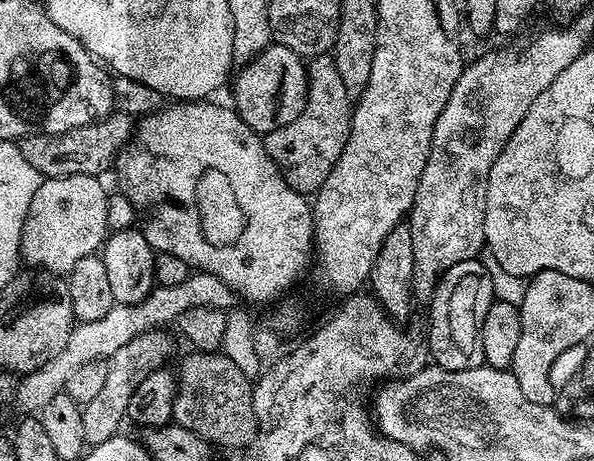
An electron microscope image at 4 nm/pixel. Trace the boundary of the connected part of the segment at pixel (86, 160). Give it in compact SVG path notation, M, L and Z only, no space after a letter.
M113 111L112 115L95 120L92 124L78 126L69 132L60 132L56 136L47 134L33 134L25 136L19 141L18 153L34 170L40 172L41 177L69 176L70 174L86 174L99 177L113 167L114 157L120 149L128 143L134 132L133 117L127 112Z

